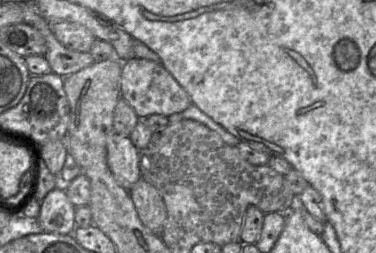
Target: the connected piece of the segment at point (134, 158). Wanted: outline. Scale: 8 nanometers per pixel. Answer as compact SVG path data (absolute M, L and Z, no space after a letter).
M113 132L107 139L107 164L118 185L129 191L141 178L139 150L129 136Z

